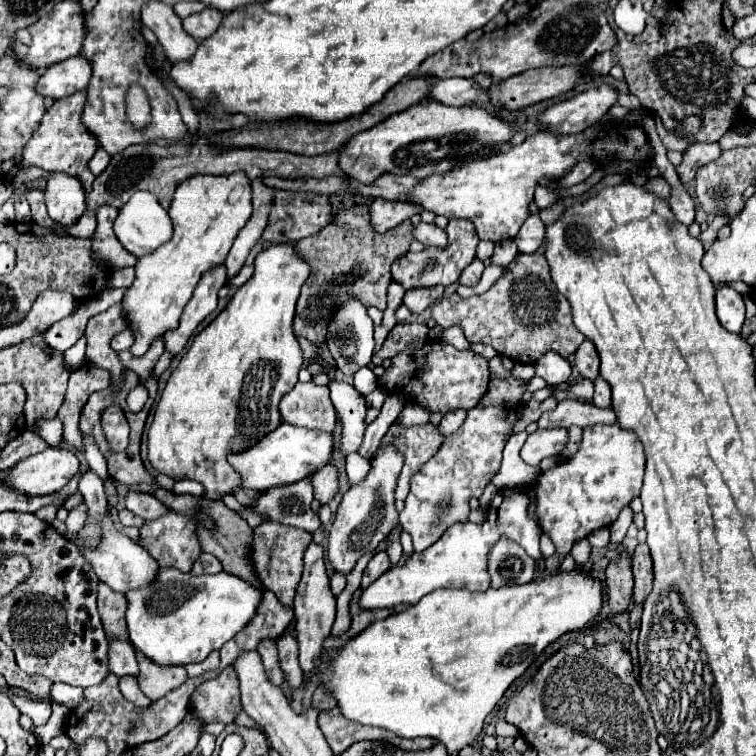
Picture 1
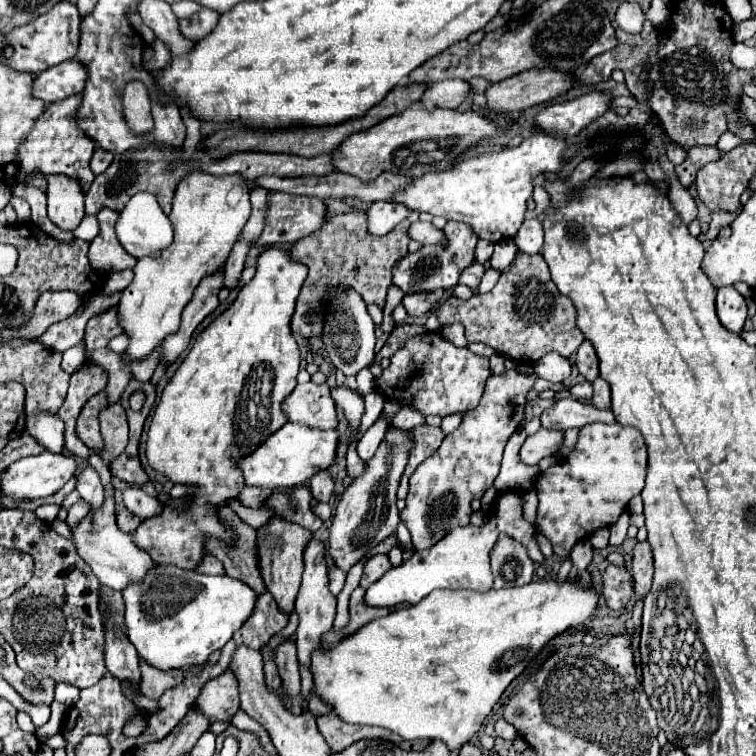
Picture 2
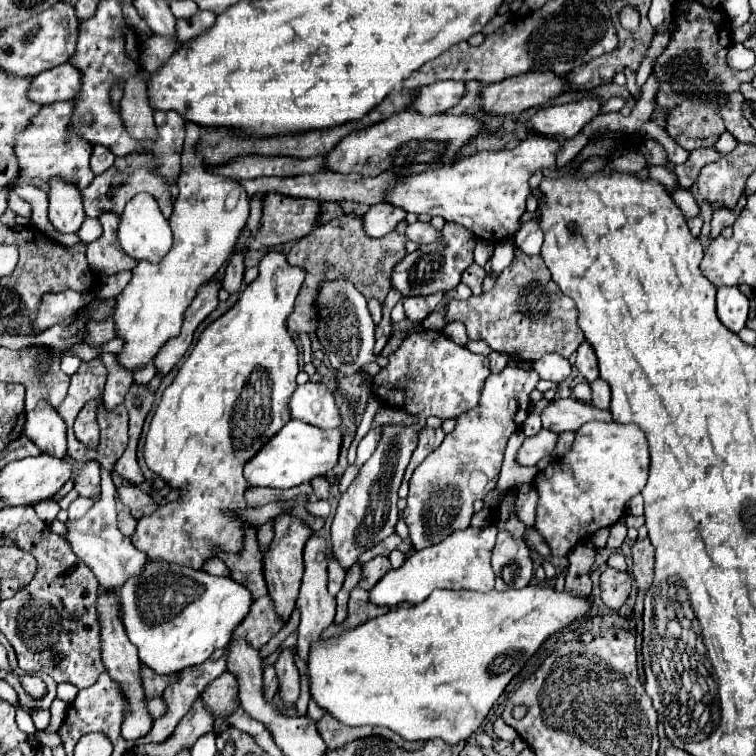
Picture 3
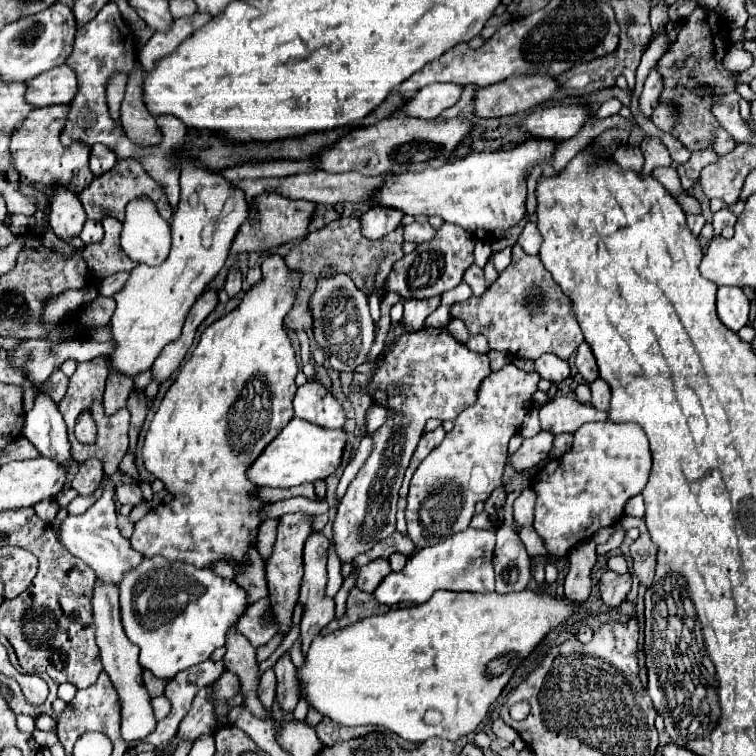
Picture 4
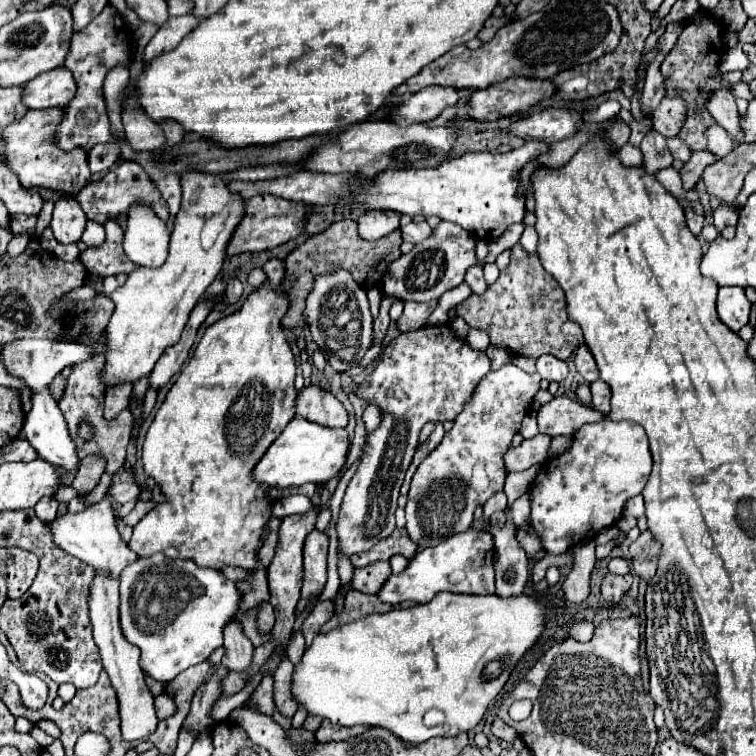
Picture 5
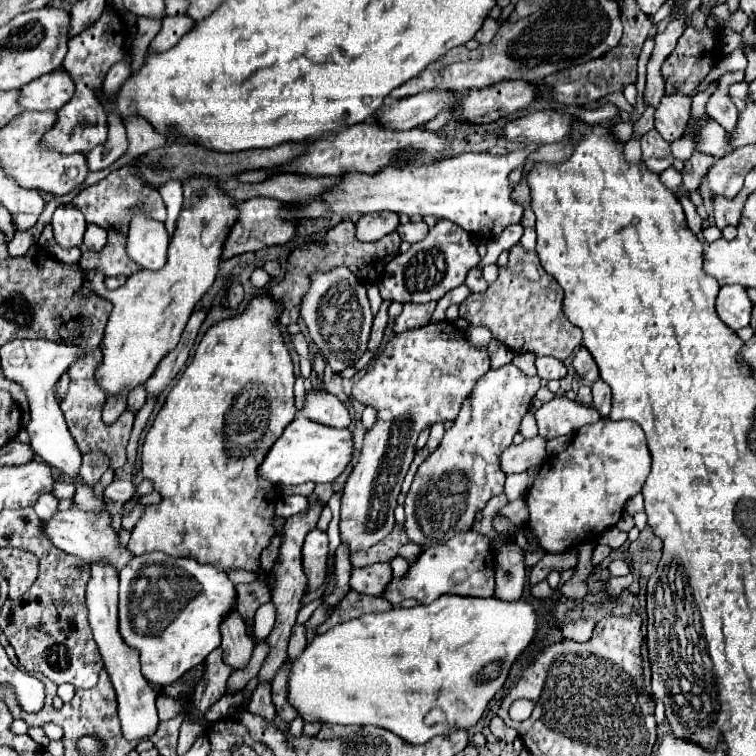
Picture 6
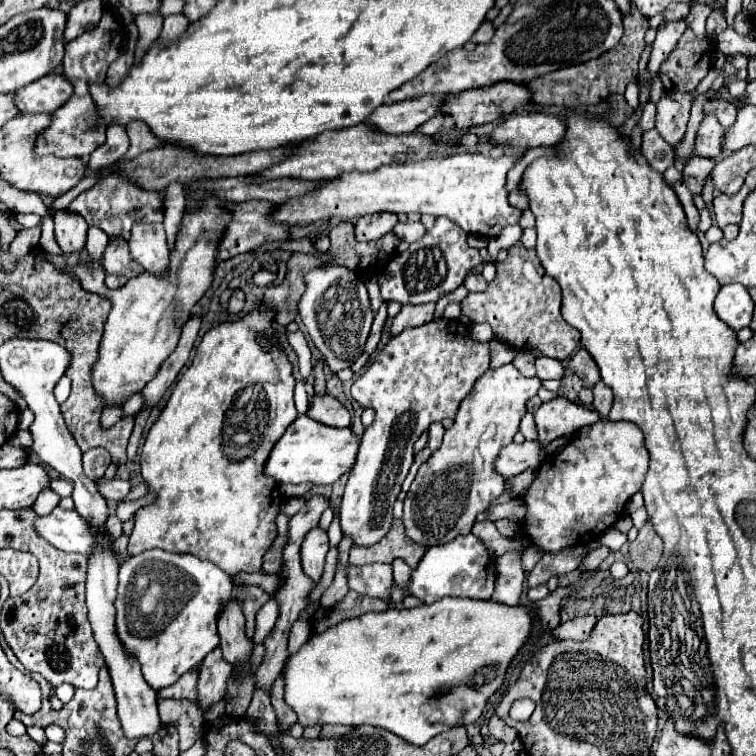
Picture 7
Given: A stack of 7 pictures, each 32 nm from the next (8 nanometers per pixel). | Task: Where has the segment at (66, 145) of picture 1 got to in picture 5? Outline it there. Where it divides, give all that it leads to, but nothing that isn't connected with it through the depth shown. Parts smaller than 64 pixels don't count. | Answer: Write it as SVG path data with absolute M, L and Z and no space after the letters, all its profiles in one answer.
M46 108L46 110L30 110L20 122L14 122L8 126L2 136L6 140L6 160L8 166L18 174L20 184L24 188L50 188L56 192L66 192L66 194L78 194L88 182L90 182L90 168L88 168L88 152L78 148L78 150L58 150L54 142L50 142L50 134L58 128L58 122L62 122L62 110L64 108Z

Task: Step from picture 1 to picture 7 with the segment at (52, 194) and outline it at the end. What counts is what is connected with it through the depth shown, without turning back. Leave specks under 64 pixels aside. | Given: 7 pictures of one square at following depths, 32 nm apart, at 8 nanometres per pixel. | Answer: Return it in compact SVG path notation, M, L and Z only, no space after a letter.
M56 210L54 212L54 234L56 242L64 252L82 250L86 242L86 222L78 218L78 214L70 214L70 210Z

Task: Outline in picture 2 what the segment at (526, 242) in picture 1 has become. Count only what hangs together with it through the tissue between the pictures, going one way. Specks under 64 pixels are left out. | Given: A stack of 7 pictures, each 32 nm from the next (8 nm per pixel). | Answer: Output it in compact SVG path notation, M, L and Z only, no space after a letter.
M528 218L524 220L524 224L520 226L518 234L514 236L514 242L518 246L520 252L526 254L536 254L542 248L544 242L544 230L542 230L542 222L538 218Z

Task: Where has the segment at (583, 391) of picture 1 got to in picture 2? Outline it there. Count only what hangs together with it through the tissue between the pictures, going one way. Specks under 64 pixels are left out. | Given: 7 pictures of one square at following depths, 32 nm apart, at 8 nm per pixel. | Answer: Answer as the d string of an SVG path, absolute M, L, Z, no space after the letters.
M584 380L584 382L576 384L576 386L572 386L572 388L570 388L570 394L572 394L574 398L578 398L578 400L590 400L590 398L592 398L592 384Z

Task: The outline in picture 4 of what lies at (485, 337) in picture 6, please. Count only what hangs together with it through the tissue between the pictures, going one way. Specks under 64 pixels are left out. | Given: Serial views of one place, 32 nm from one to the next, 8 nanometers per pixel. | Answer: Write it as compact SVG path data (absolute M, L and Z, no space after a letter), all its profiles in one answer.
M472 336L472 338L466 342L466 346L468 346L470 350L478 352L478 354L488 354L488 352L490 352L490 346L488 346L488 342L486 342L484 336Z

